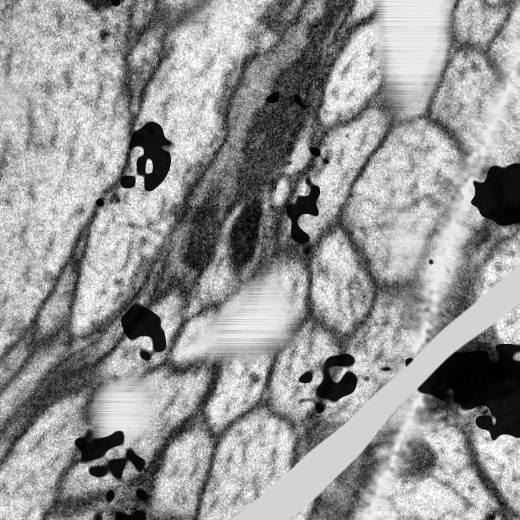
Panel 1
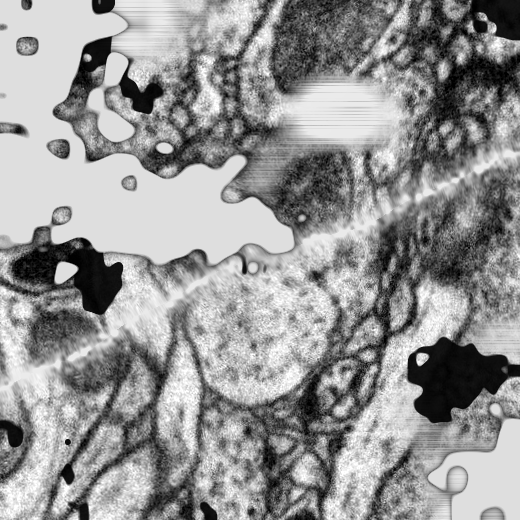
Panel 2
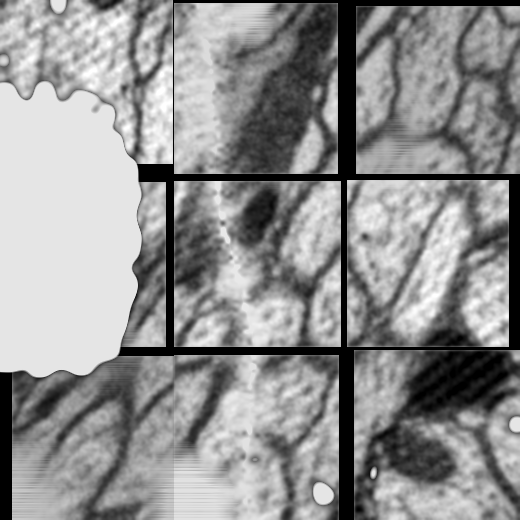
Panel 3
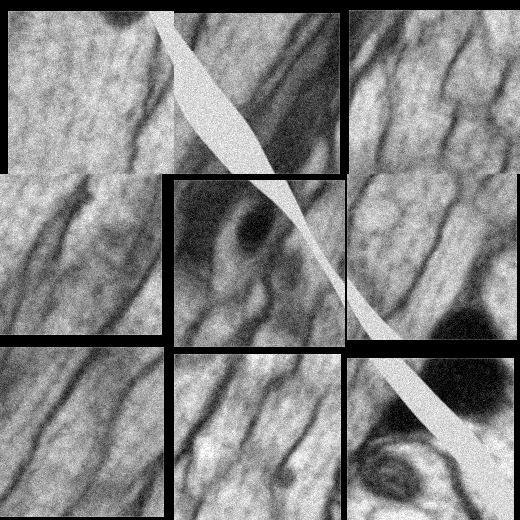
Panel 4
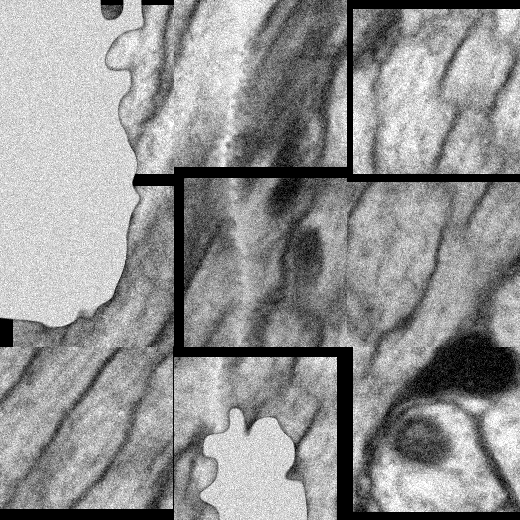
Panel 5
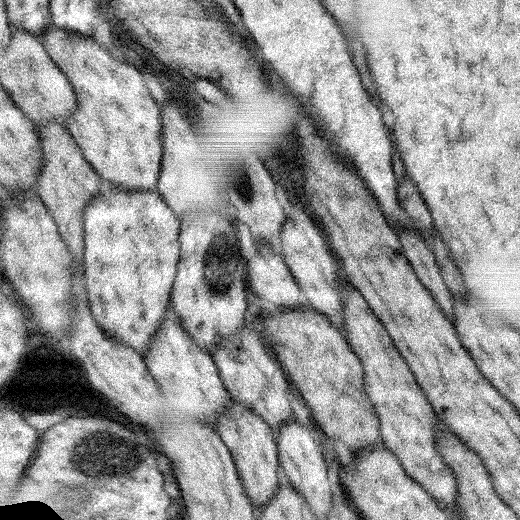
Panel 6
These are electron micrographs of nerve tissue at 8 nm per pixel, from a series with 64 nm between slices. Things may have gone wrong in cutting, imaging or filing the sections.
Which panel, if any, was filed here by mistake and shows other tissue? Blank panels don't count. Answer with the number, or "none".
2

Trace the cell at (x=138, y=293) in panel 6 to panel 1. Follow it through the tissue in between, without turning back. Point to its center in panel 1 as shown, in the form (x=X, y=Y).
(x=398, y=196)

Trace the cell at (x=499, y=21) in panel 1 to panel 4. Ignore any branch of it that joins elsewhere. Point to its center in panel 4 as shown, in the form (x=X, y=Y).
(x=475, y=78)

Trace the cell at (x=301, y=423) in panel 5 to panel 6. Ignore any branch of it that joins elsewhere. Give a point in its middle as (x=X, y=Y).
(x=254, y=451)

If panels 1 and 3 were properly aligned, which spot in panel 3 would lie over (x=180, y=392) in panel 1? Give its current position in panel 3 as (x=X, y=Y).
(x=174, y=415)

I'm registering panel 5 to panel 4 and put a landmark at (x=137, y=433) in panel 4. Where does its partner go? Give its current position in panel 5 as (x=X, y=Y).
(x=156, y=416)

